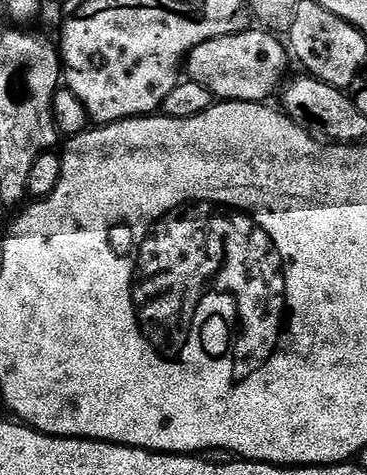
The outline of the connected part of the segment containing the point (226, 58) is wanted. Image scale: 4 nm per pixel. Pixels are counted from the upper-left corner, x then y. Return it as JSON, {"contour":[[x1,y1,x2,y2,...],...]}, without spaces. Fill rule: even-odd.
{"contour":[[248,29,229,37,205,41,205,45,197,45,197,49,188,53,186,78,197,81,197,85,205,85,205,89,213,92,219,101,266,104,270,100,267,98,275,90,275,94,280,90,283,74,287,71,289,51,279,43,282,42,270,31,262,29]]}

